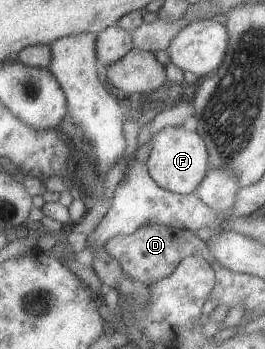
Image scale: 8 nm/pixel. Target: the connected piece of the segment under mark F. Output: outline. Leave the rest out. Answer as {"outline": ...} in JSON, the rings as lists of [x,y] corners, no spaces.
{"outline":[[[183,126],[168,127],[153,137],[152,154],[148,165],[152,176],[166,190],[190,194],[198,192],[209,175],[212,160],[209,145],[201,130],[192,131]]]}

